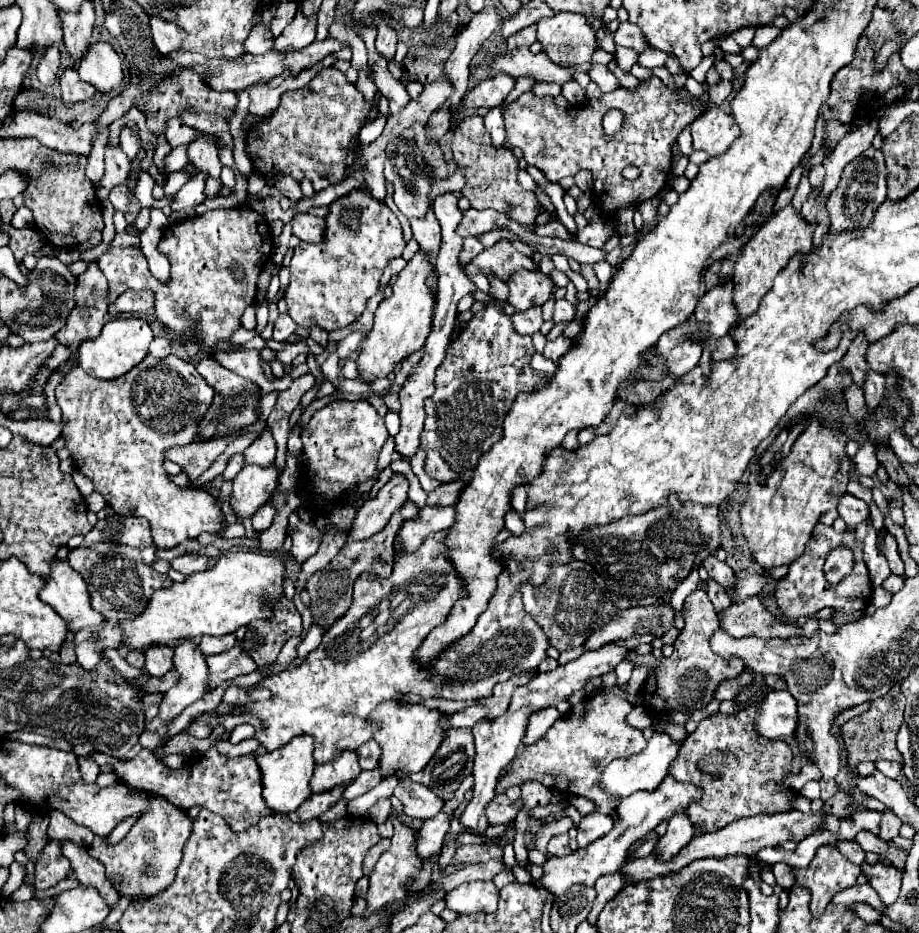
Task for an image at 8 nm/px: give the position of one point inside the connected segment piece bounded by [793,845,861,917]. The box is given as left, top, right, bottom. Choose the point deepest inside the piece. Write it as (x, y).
(829, 872)

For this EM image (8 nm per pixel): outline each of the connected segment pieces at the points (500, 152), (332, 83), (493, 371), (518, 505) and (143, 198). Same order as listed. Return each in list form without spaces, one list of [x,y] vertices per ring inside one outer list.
[[[471,115],[465,117],[461,123],[457,123],[451,149],[457,167],[465,169],[467,183],[463,187],[463,195],[471,201],[471,207],[503,211],[505,215],[509,215],[509,219],[525,225],[531,225],[535,221],[539,211],[539,201],[533,191],[523,189],[521,183],[517,181],[517,165],[519,165],[517,157],[507,147],[495,149],[491,145],[491,137],[485,131],[481,115]]]
[[[327,67],[303,89],[285,93],[277,111],[247,133],[247,153],[263,177],[275,177],[277,171],[297,181],[307,177],[321,191],[343,179],[349,145],[369,121],[371,109],[373,101],[365,101],[341,71]]]
[[[487,305],[483,313],[475,313],[475,317],[465,323],[463,331],[459,337],[449,345],[447,357],[443,363],[437,367],[437,377],[435,377],[435,393],[425,399],[425,429],[421,433],[421,447],[423,449],[437,449],[441,457],[453,467],[453,471],[459,471],[461,475],[477,465],[477,459],[481,453],[489,451],[497,439],[501,439],[503,431],[503,419],[513,405],[517,393],[521,391],[533,391],[535,385],[543,385],[545,375],[537,373],[531,369],[529,361],[535,355],[535,347],[529,335],[519,335],[511,319],[503,315],[497,307]]]
[[[521,485],[517,489],[513,489],[511,493],[511,507],[521,515],[527,507],[527,485]]]
[[[142,171],[139,177],[137,189],[135,189],[135,197],[139,200],[142,207],[151,208],[154,202],[152,191],[155,186],[155,180],[150,175],[142,174]]]

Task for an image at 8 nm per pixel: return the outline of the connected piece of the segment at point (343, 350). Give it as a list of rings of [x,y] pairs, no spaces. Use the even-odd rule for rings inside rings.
[[[355,331],[340,341],[337,354],[340,360],[347,359],[351,353],[356,351],[363,342],[363,335],[360,331]]]

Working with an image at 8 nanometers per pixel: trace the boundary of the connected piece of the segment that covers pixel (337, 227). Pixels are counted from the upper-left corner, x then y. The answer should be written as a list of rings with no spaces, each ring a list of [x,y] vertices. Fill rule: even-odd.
[[[357,189],[339,197],[329,205],[325,217],[325,241],[301,241],[295,247],[289,265],[291,283],[285,291],[291,319],[299,327],[319,325],[325,331],[347,327],[365,311],[365,303],[377,293],[383,269],[391,259],[399,257],[403,249],[401,223],[385,201],[375,199],[369,191]]]

